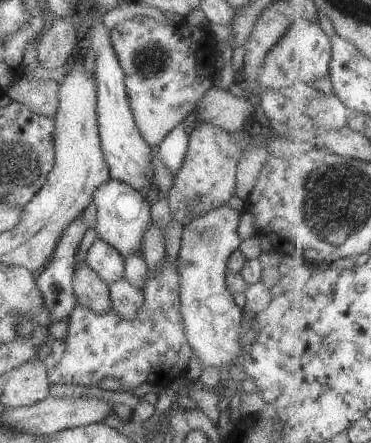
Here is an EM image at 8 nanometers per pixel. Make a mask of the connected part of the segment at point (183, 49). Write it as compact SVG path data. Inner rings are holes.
M137 16L118 22L110 30L109 37L112 52L124 73L126 96L136 128L144 142L155 150L168 132L192 113L204 93L214 86L213 82L218 73L214 68L217 42L205 27L190 26L184 21L171 25L166 20L159 22L147 16Z

